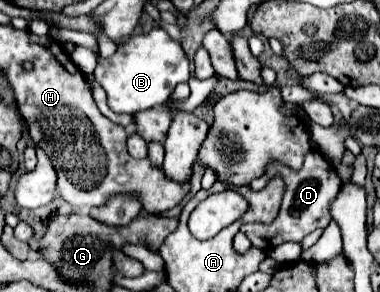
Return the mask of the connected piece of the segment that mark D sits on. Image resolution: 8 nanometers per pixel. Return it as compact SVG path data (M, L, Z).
M309 151L305 155L303 167L299 171L291 171L291 167L283 167L283 163L269 163L264 174L250 183L251 189L258 191L265 187L270 174L281 175L285 179L287 189L285 189L285 197L281 203L281 211L273 223L269 223L269 225L249 223L249 225L241 227L241 233L245 233L255 247L259 247L261 251L267 251L285 241L301 241L311 231L315 231L319 227L325 229L329 225L331 215L329 215L327 207L331 207L331 199L335 199L335 195L339 193L341 181L337 177L335 167L331 167L331 163L327 163L327 159L319 151Z

